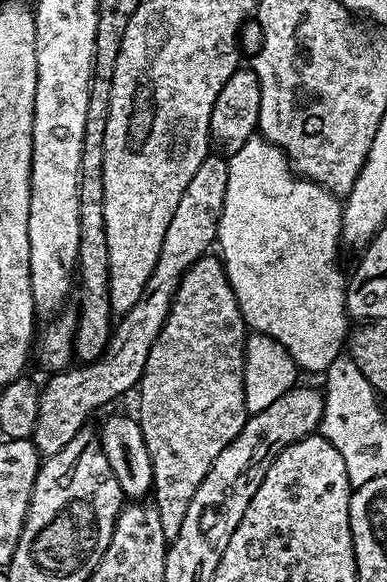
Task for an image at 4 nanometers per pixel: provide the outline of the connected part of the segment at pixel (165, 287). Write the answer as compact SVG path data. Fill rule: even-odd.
M219 152L208 153L207 158L201 160L201 168L197 168L193 180L189 180L185 192L181 192L177 212L173 212L173 220L169 220L169 228L165 228L161 254L157 256L153 276L149 276L149 284L145 284L141 300L137 300L137 304L133 304L133 308L129 308L129 312L114 323L107 349L96 362L52 373L51 379L42 383L37 424L30 436L40 455L61 452L61 448L65 448L65 444L69 444L69 440L73 440L73 436L88 425L87 417L98 406L107 406L138 387L145 372L145 360L149 360L149 352L169 316L171 301L175 299L185 272L210 251L207 250L210 246L212 249L216 245L225 204L225 184L229 184L227 158Z

